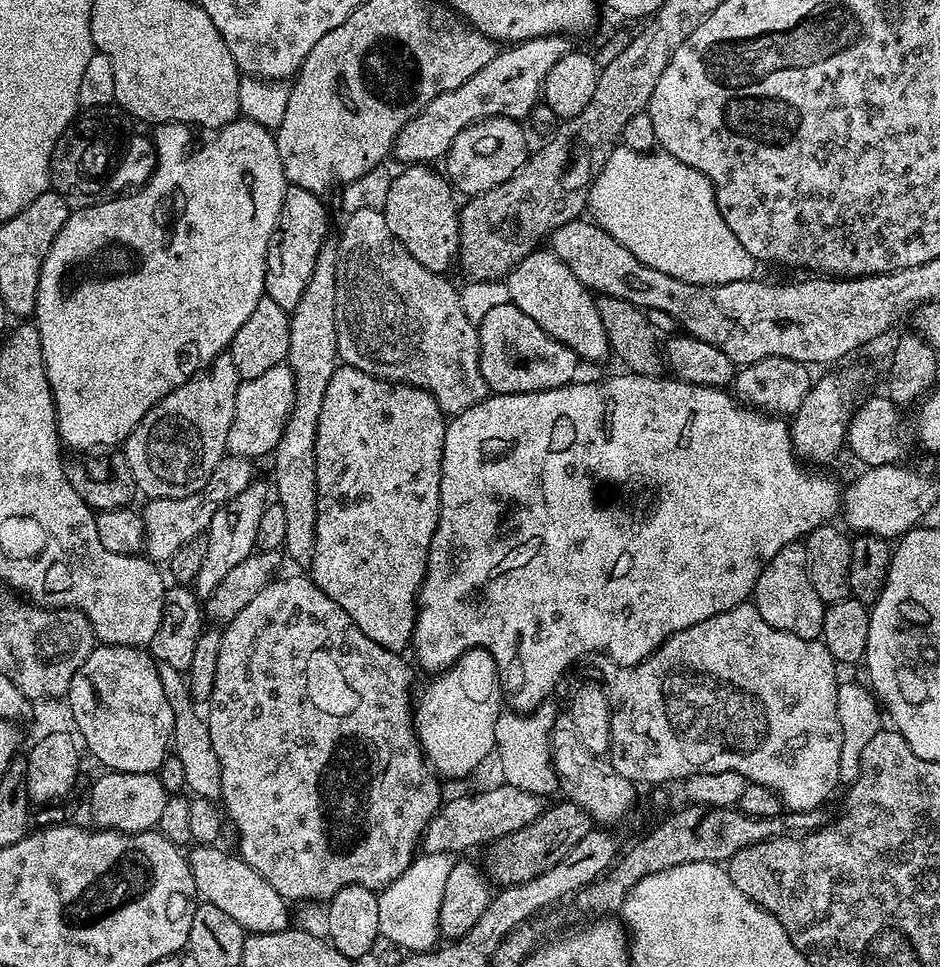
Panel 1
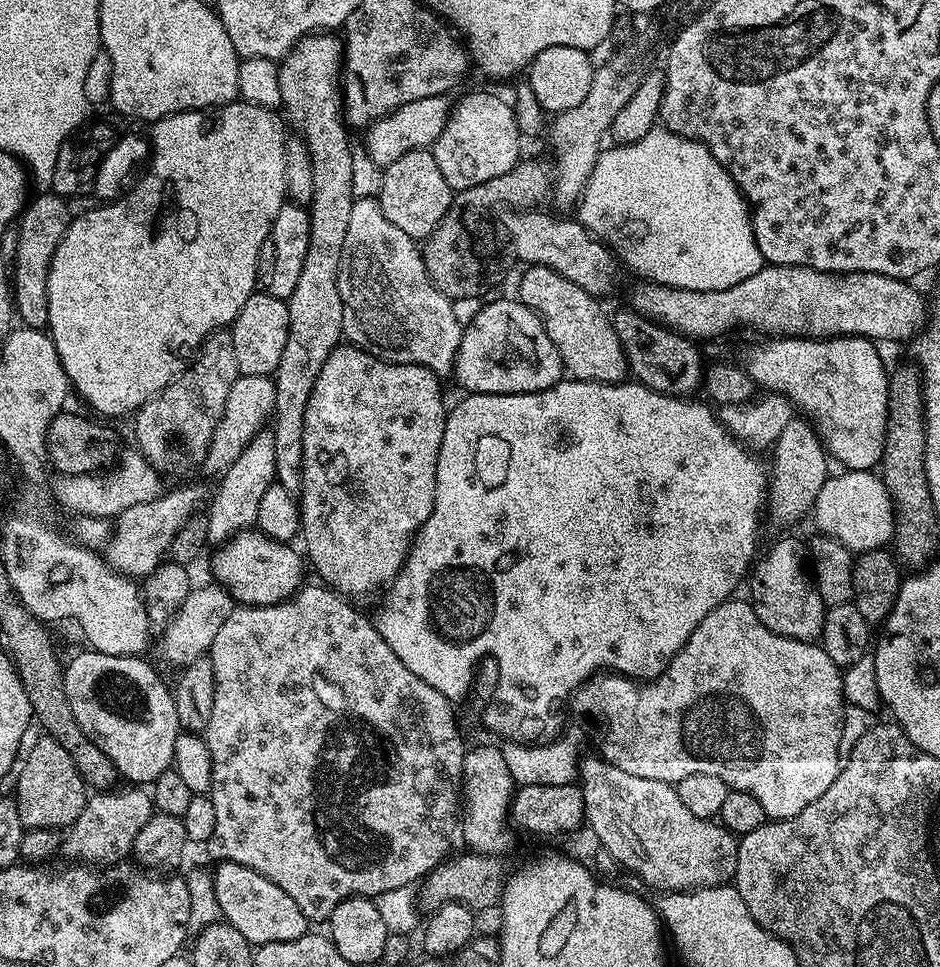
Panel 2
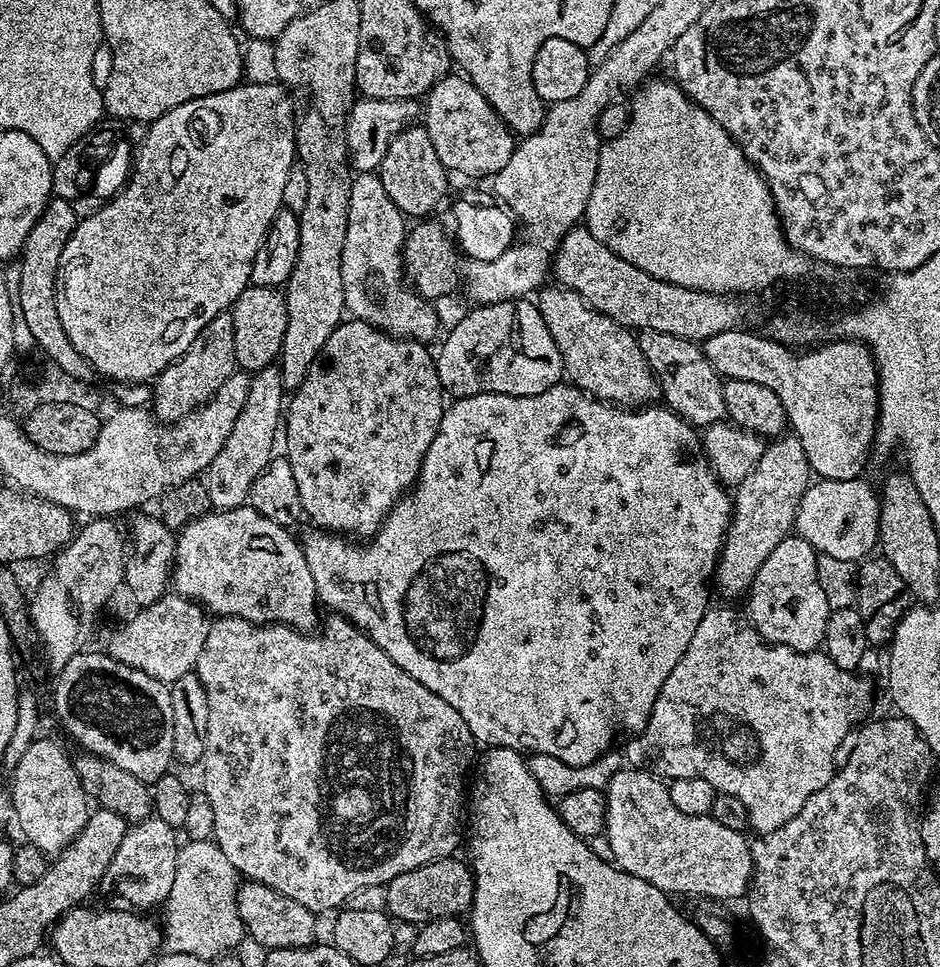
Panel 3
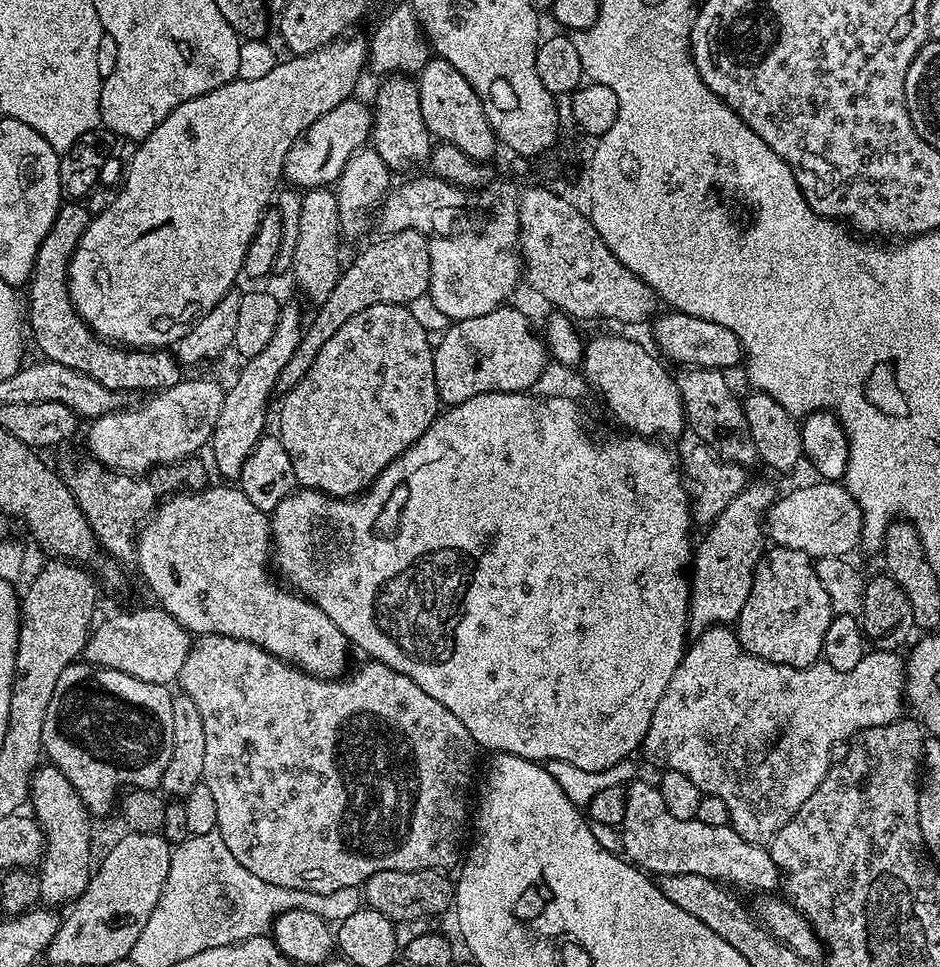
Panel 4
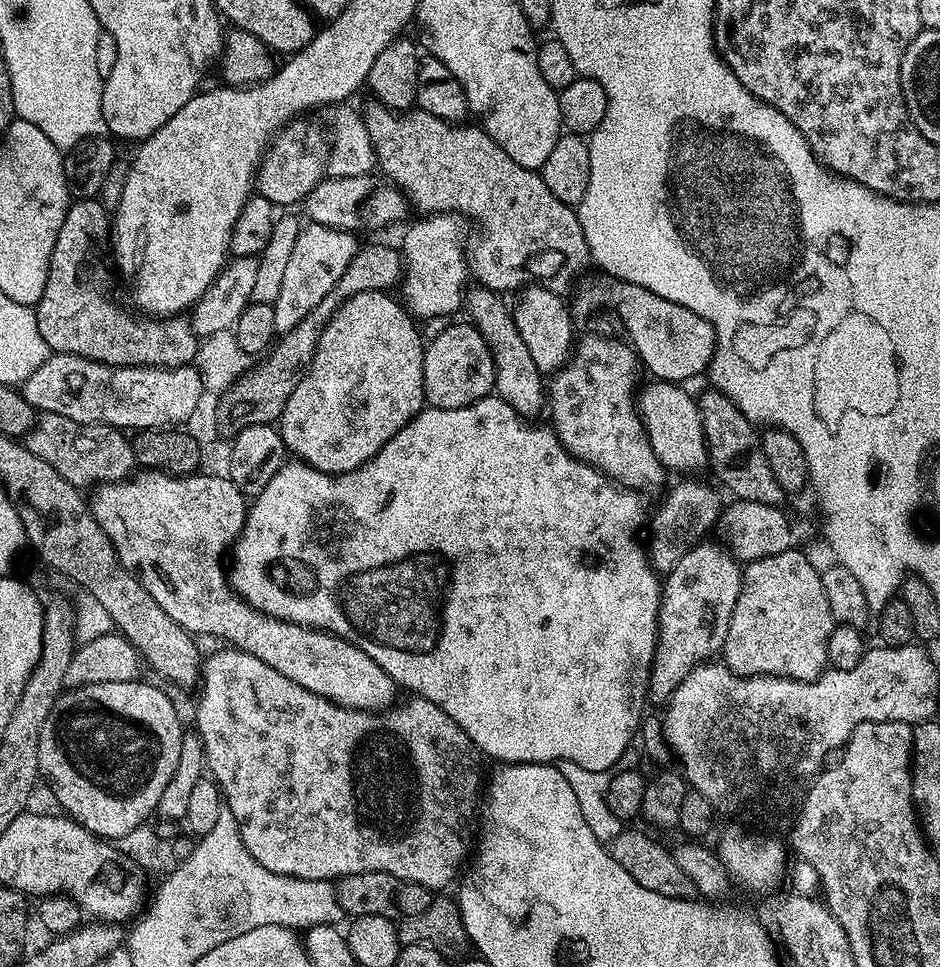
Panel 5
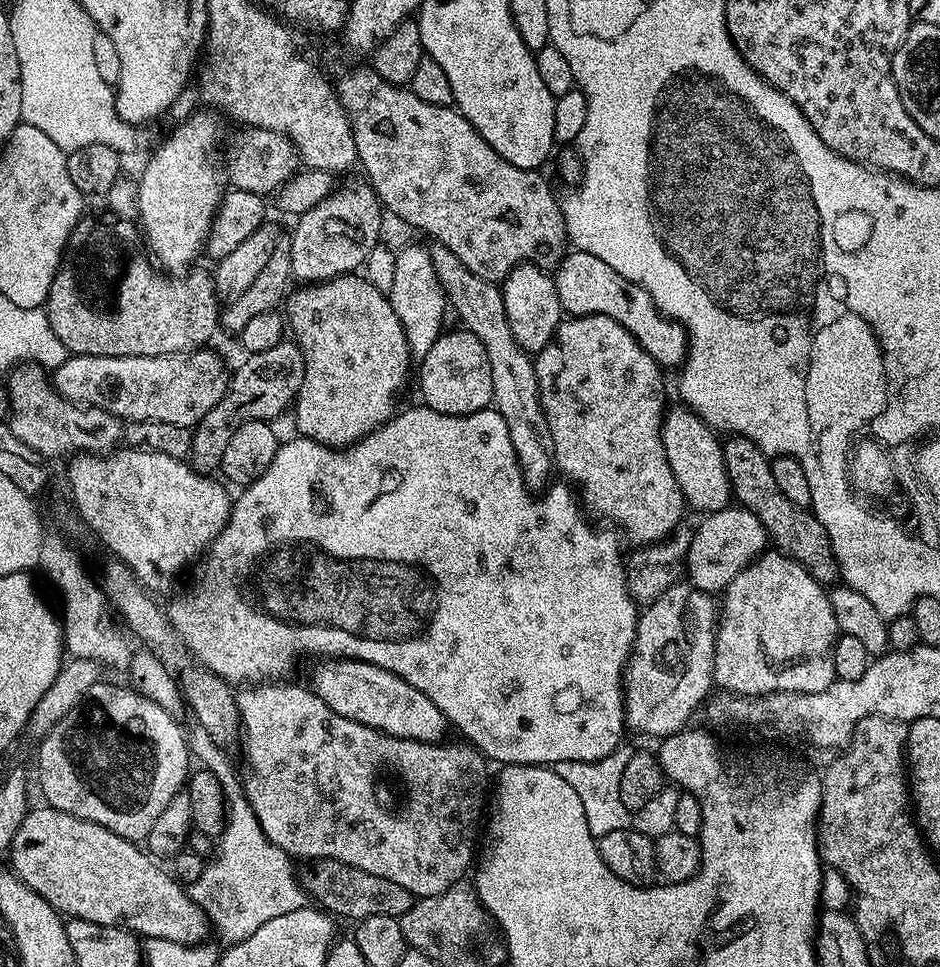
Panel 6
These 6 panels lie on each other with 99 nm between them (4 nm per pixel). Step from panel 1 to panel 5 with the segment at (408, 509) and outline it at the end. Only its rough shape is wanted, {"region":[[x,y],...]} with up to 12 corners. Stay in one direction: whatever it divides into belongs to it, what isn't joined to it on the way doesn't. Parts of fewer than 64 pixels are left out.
{"region":[[388,292],[324,326],[278,421],[329,476],[426,407],[417,321]]}

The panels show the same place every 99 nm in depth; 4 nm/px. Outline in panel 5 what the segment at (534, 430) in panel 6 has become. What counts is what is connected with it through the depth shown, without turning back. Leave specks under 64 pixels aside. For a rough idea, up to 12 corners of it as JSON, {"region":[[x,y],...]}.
{"region":[[483,286],[467,319],[488,343],[495,395],[525,418],[546,408],[546,380],[505,297]]}

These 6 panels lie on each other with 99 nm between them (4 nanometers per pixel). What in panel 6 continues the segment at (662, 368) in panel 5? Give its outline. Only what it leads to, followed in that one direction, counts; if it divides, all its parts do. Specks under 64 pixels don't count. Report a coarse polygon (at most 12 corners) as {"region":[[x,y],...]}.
{"region":[[569,251],[553,273],[562,310],[612,317],[661,367],[687,332],[642,285]]}

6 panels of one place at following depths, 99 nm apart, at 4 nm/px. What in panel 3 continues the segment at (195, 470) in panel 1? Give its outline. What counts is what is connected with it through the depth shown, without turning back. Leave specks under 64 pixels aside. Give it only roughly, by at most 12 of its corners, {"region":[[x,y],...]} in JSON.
{"region":[[214,318],[154,381],[170,425],[237,372],[234,322]]}

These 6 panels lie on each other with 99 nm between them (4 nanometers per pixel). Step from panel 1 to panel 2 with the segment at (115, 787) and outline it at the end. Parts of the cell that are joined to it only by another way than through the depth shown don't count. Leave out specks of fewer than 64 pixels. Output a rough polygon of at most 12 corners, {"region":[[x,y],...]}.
{"region":[[140,786],[89,795],[62,836],[67,859],[121,863],[154,815]]}

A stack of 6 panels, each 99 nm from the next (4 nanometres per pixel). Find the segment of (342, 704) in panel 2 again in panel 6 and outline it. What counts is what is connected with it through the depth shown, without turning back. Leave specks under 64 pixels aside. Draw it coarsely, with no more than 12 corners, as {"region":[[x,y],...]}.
{"region":[[311,687],[235,693],[274,846],[413,897],[474,864],[489,761]]}

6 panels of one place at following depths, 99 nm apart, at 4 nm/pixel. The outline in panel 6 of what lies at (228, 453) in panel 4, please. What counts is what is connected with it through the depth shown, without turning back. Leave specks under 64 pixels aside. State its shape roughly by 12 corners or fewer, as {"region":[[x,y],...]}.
{"region":[[367,179],[295,221],[292,280],[360,270],[380,240]]}

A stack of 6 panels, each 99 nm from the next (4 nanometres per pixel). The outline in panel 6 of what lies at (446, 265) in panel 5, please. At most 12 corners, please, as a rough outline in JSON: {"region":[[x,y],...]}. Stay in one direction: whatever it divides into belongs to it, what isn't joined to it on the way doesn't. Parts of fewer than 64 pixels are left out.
{"region":[[408,244],[386,295],[408,349],[423,358],[442,335],[444,288],[427,247]]}

